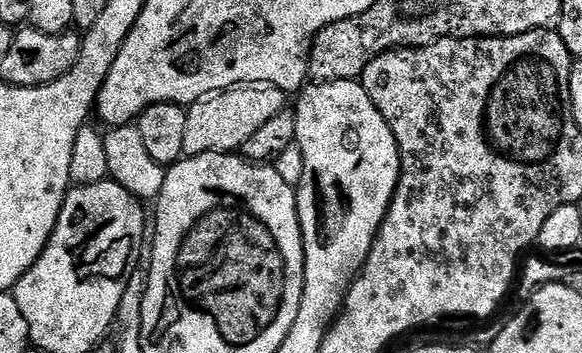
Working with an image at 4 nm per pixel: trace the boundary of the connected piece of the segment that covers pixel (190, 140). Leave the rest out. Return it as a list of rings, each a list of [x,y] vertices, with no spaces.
[[[249,82],[235,84],[220,92],[210,92],[202,96],[195,104],[187,108],[187,125],[185,126],[185,153],[187,156],[196,156],[206,152],[234,153],[242,149],[245,142],[269,118],[273,118],[284,111],[285,93],[275,84],[269,82]]]

